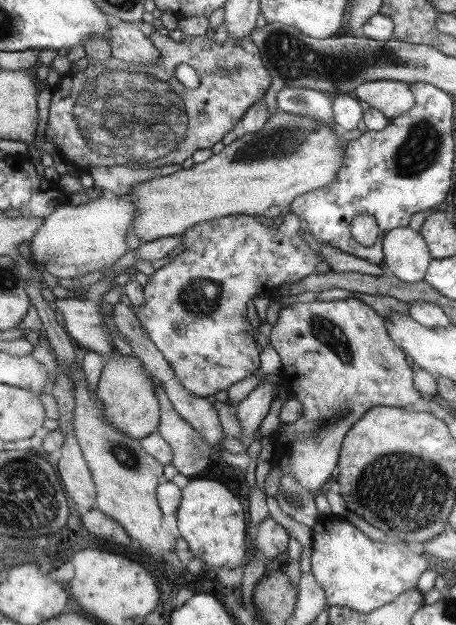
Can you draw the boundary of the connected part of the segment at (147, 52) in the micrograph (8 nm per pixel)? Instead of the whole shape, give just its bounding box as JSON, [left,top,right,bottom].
[107,20,160,64]

